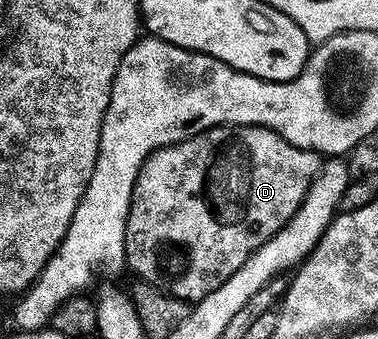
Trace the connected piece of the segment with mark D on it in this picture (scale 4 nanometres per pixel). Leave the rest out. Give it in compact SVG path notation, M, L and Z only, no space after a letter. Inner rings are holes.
M250 125L211 127L210 130L184 139L180 143L174 143L169 147L162 147L152 152L142 165L132 190L132 200L124 234L124 262L127 270L132 270L136 274L137 280L152 283L160 291L165 291L167 295L173 295L179 299L197 301L206 297L208 293L214 293L251 254L254 254L264 242L274 237L294 217L295 211L302 205L311 183L319 174L321 164L322 159L317 152L302 149L298 145L290 145L290 141L286 141L281 135L271 131L269 127L251 127Z

